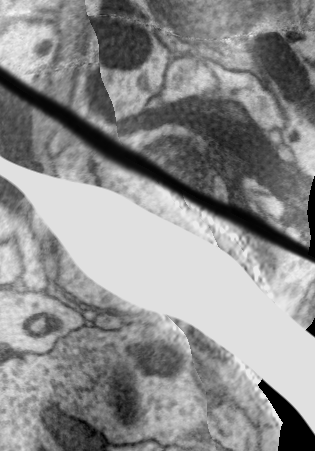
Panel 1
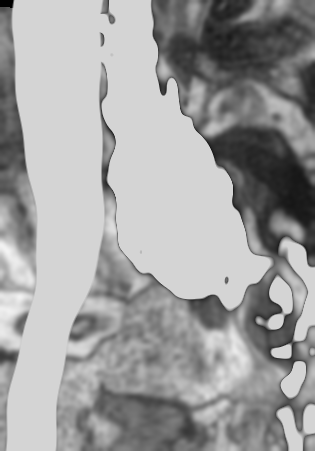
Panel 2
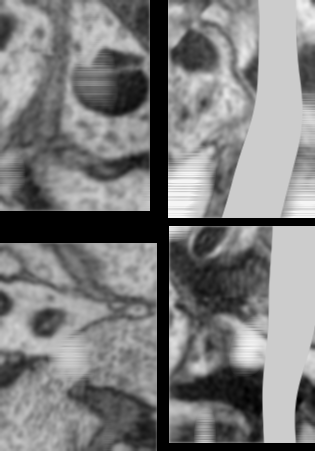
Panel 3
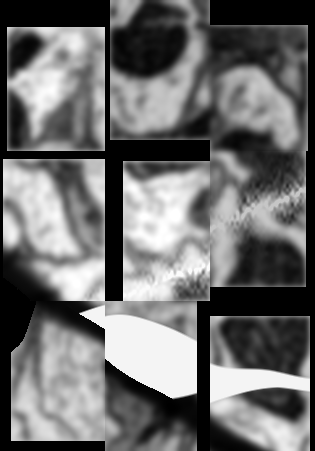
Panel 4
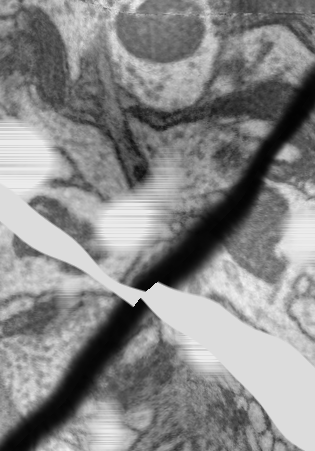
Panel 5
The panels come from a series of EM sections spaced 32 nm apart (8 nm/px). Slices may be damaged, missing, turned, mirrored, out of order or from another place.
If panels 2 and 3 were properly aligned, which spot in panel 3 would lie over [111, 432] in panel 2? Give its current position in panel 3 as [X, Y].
[91, 425]

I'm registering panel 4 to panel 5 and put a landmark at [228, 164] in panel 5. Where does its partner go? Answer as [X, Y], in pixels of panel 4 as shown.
[208, 212]

